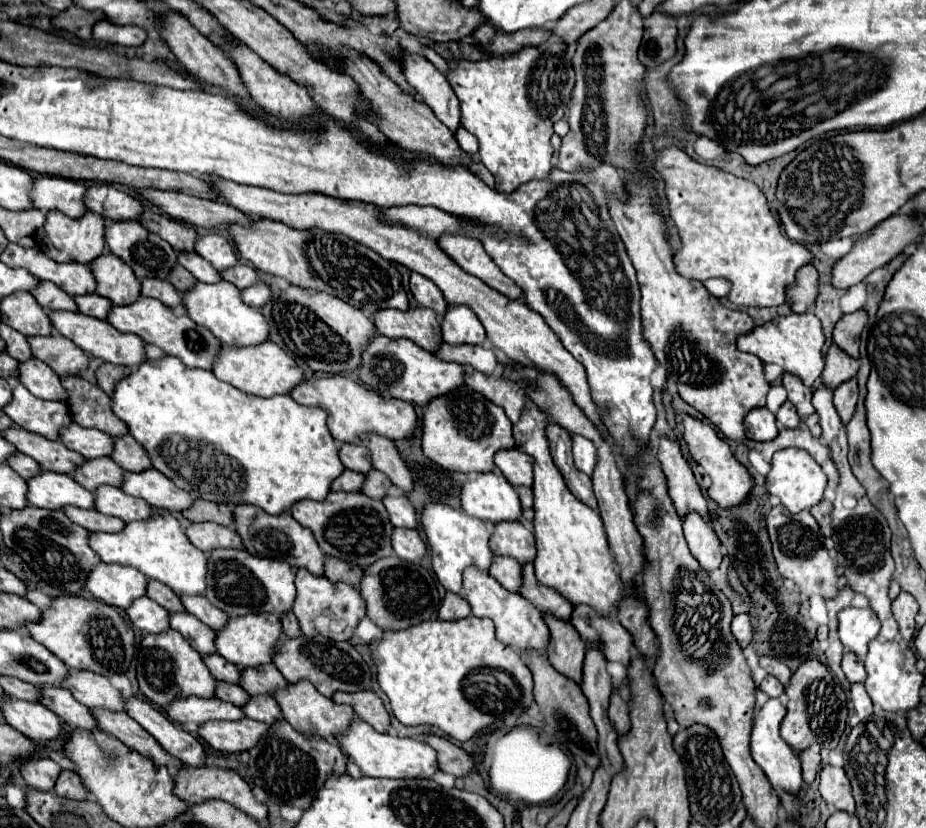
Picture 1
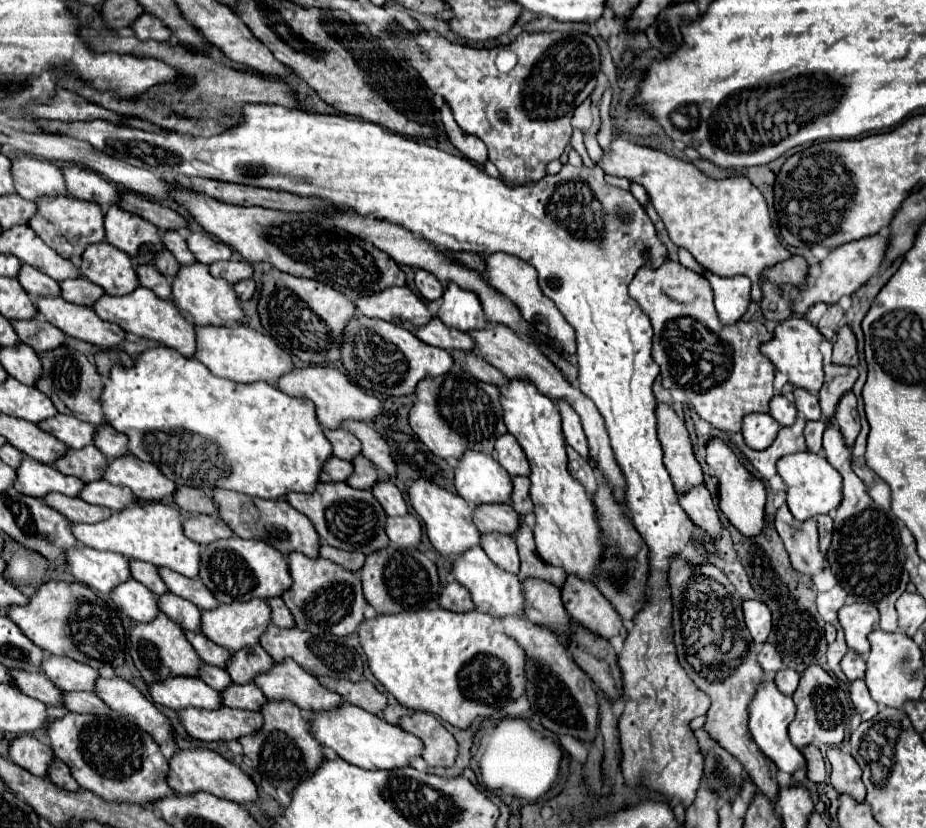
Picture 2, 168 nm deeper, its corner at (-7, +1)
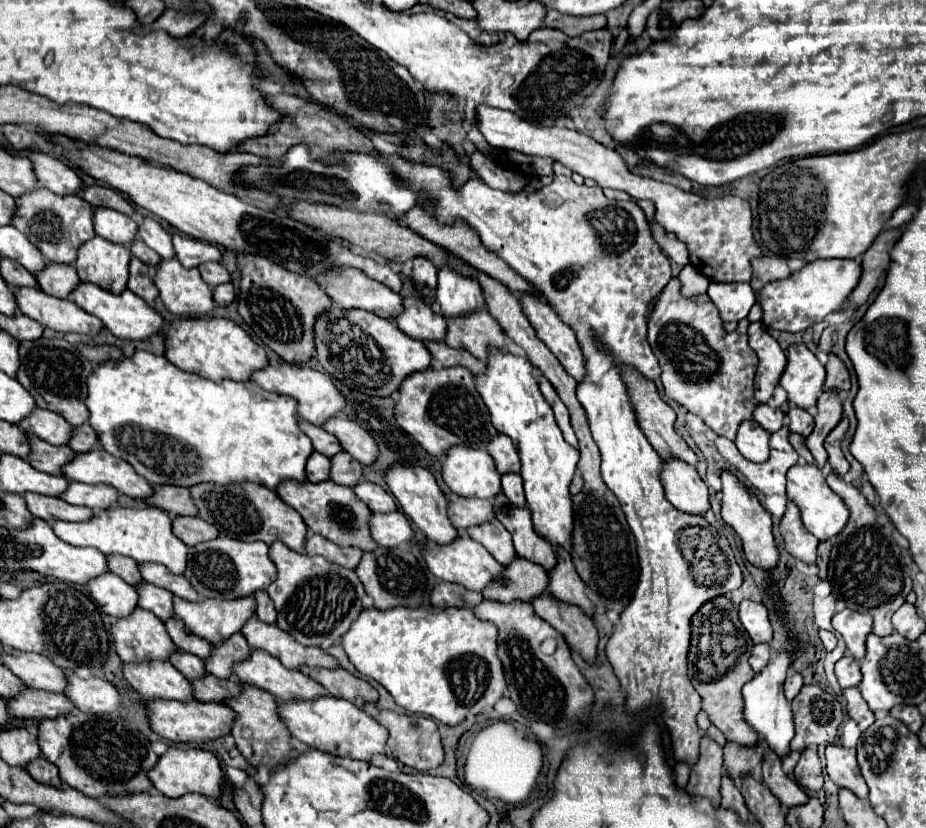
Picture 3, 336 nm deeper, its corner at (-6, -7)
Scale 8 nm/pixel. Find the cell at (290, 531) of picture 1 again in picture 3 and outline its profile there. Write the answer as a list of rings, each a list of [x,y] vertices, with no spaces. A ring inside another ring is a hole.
[[[192,485],[190,495],[198,507],[198,517],[214,525],[220,535],[240,539],[240,541],[264,541],[266,545],[272,545],[276,539],[286,543],[290,549],[304,553],[304,543],[308,535],[308,527],[302,521],[300,513],[296,509],[290,509],[276,491],[266,489],[264,485]]]

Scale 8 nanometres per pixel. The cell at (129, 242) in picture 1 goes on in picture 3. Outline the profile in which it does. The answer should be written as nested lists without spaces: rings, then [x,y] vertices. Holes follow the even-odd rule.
[[[96,207],[94,209],[94,231],[112,241],[112,243],[120,243],[124,247],[130,247],[136,235],[136,221],[120,211],[114,209],[106,209],[106,207]]]

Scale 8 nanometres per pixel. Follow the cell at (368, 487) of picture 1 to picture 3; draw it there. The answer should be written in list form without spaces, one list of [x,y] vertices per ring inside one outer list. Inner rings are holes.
[[[336,453],[330,457],[330,479],[338,485],[354,487],[362,479],[362,465],[348,453]]]

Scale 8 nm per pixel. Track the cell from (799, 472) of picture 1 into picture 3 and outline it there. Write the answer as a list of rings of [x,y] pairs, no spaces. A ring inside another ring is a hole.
[[[794,465],[788,471],[788,499],[792,499],[802,513],[802,521],[804,527],[820,541],[832,539],[836,537],[846,521],[848,521],[848,509],[844,505],[844,501],[826,485],[826,479],[822,475],[822,471],[816,465]]]

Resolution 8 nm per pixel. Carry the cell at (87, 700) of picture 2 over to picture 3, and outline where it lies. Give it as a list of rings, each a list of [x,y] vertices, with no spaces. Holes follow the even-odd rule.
[[[30,687],[18,693],[18,697],[6,699],[6,703],[10,713],[14,713],[14,717],[24,717],[24,719],[54,719],[62,713],[74,711],[74,705],[70,703],[68,697]]]

